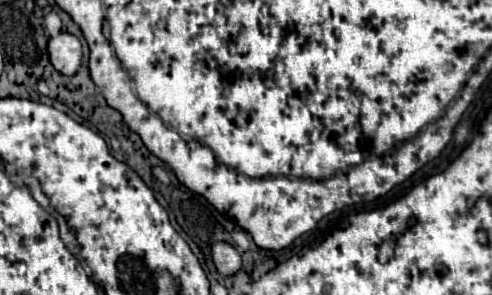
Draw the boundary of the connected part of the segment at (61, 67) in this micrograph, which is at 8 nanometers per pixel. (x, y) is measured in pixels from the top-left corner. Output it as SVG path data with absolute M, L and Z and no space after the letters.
M62 32L48 40L48 56L60 74L72 76L82 64L82 44L76 36Z

